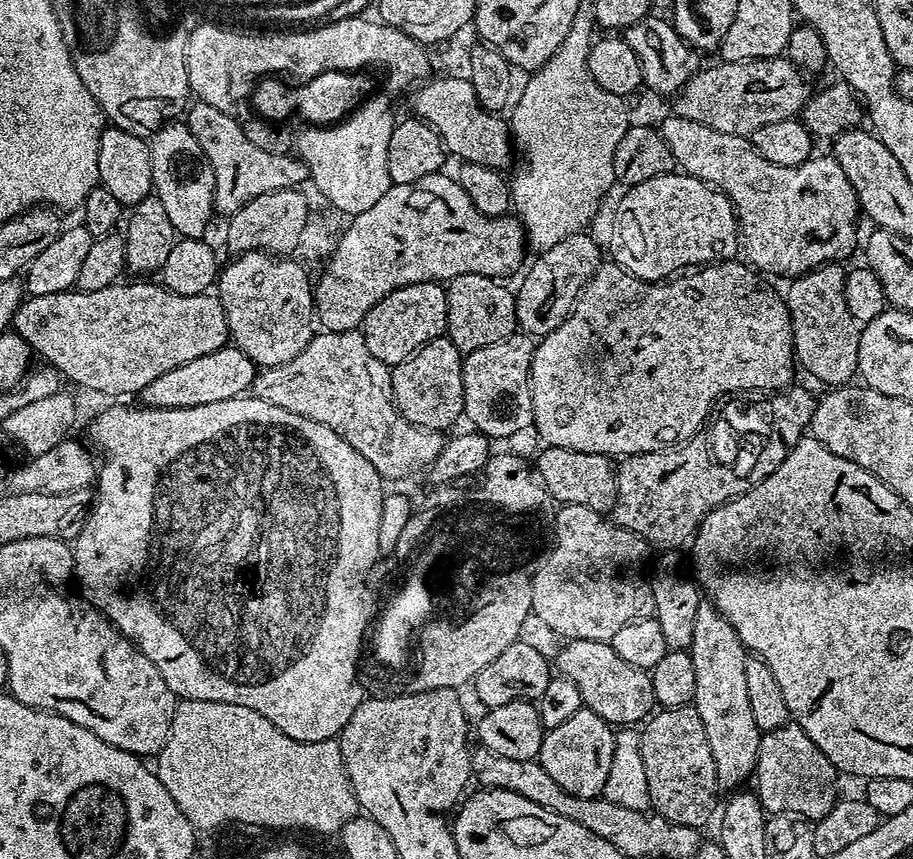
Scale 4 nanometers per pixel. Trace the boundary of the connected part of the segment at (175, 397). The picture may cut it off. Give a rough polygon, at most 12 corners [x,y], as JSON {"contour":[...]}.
{"contour":[[225,346],[166,370],[141,390],[146,408],[235,400],[257,364]]}

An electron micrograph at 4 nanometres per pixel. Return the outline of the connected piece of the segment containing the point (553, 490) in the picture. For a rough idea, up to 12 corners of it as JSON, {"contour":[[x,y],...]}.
{"contour":[[541,447],[539,483],[557,505],[601,514],[616,501],[602,454]]}

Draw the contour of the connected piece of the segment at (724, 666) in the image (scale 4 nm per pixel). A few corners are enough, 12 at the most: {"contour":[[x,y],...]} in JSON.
{"contour":[[698,606],[694,706],[717,789],[753,779],[760,737],[749,657],[730,622]]}

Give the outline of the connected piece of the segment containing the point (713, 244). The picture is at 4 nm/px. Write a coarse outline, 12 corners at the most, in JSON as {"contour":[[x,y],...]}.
{"contour":[[679,171],[631,185],[611,259],[664,282],[738,252],[736,211]]}

